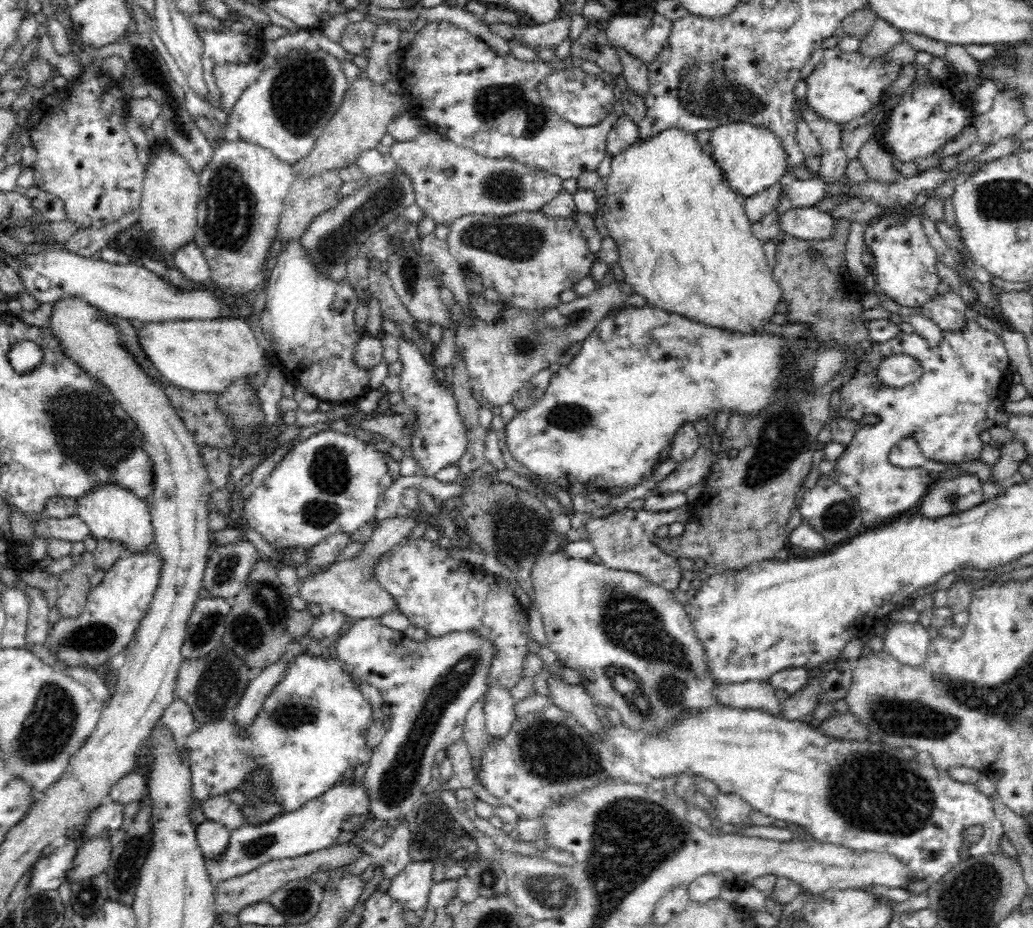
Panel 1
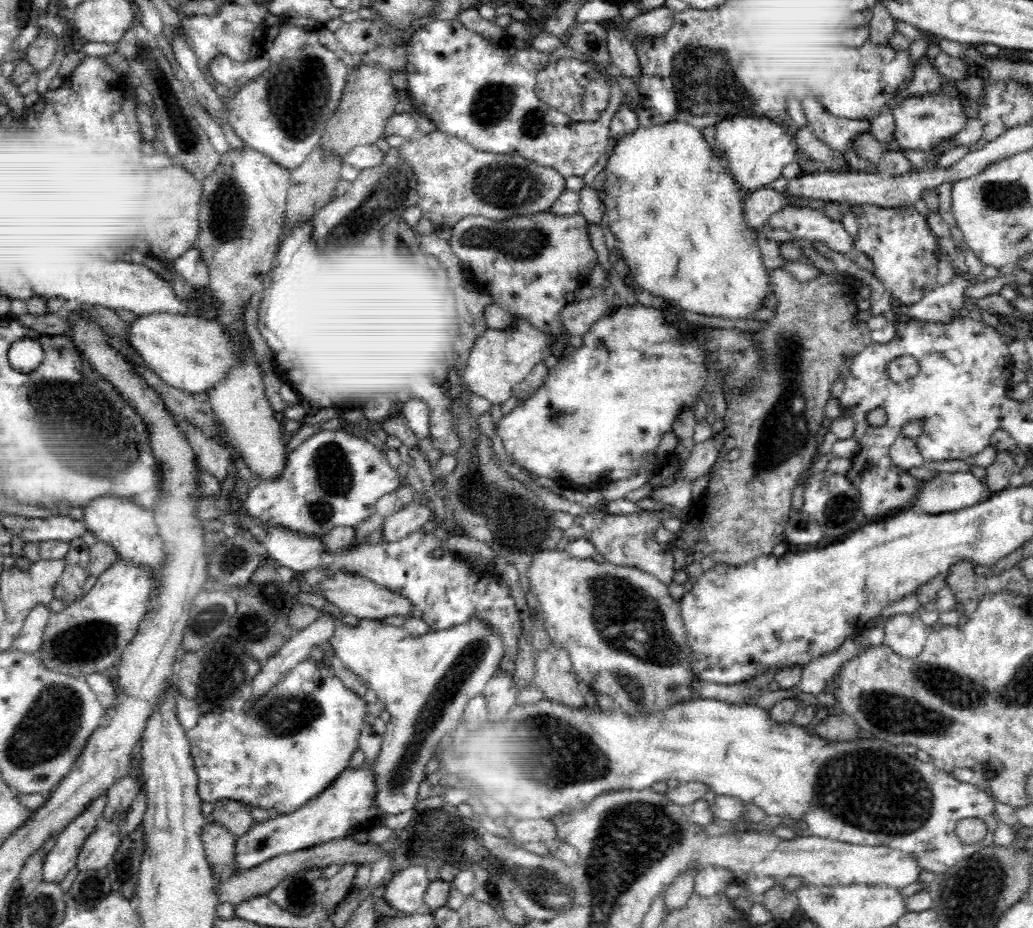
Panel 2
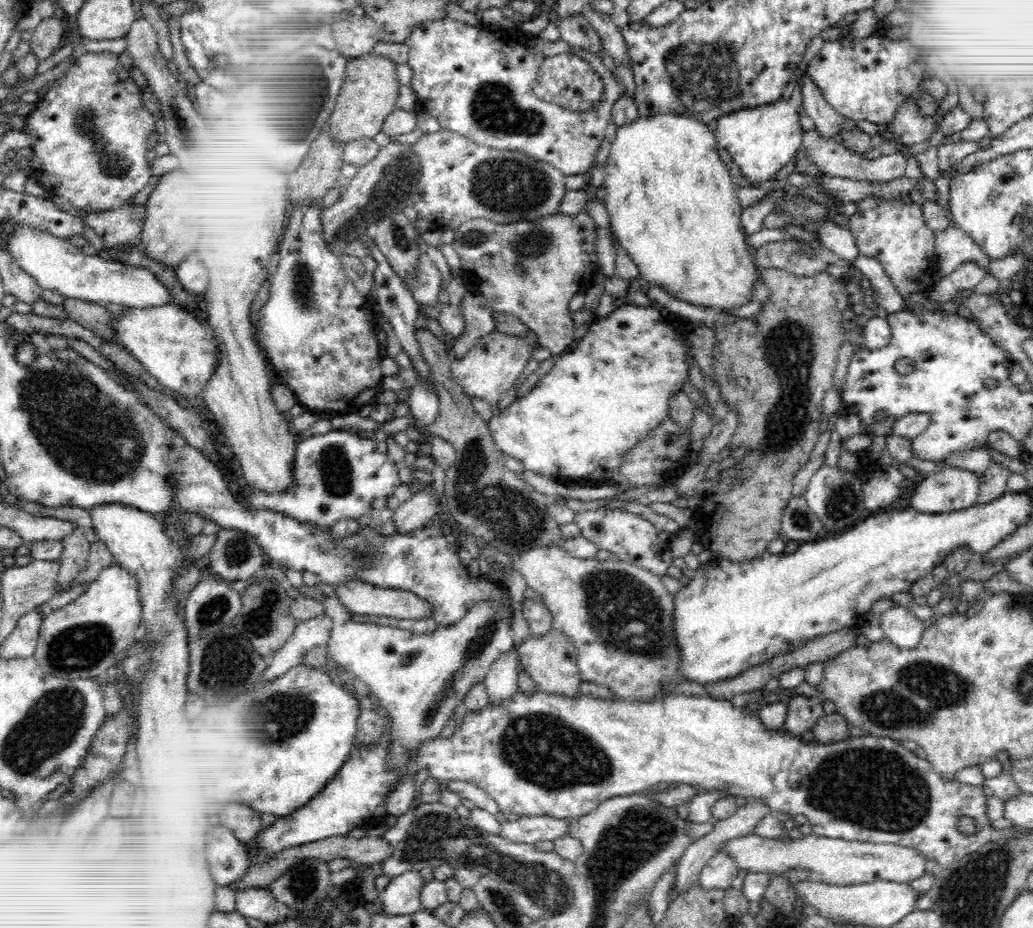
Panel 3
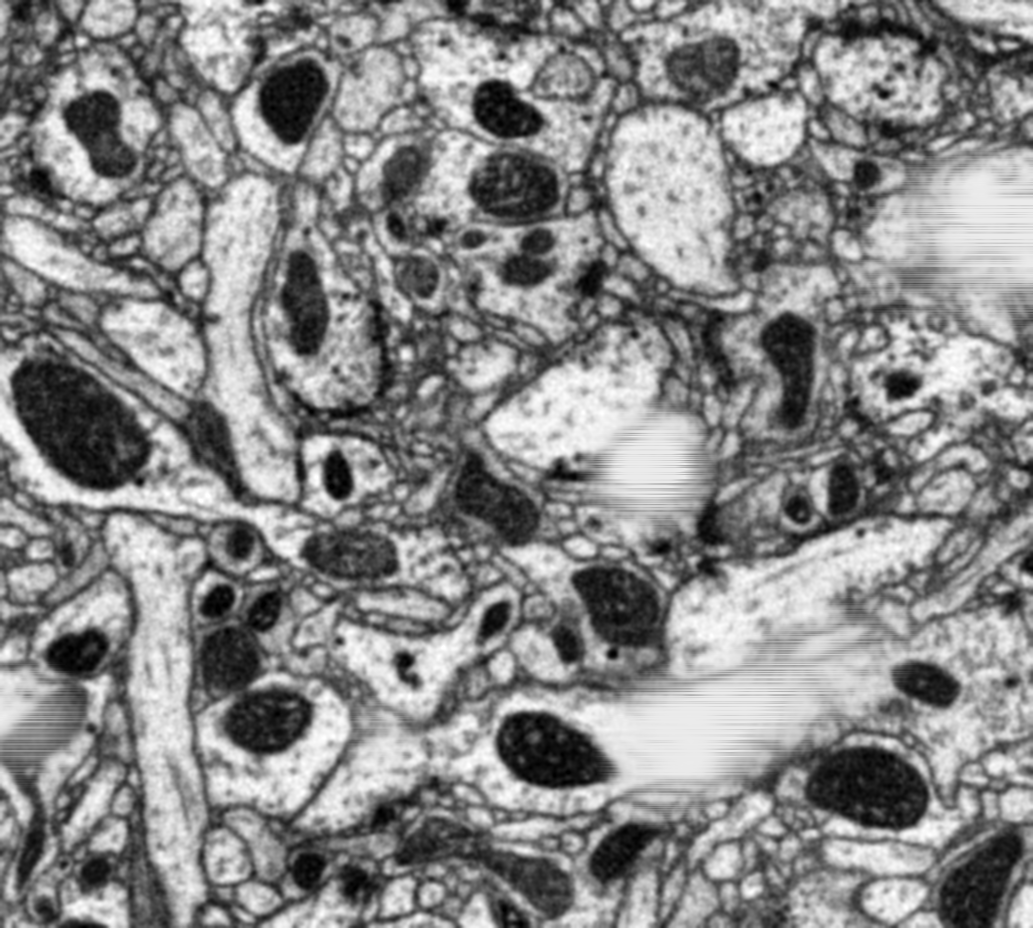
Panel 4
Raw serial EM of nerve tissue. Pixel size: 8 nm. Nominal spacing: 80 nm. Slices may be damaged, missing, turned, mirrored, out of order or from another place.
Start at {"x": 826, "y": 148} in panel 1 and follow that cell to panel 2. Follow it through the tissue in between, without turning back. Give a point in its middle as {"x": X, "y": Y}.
{"x": 836, "y": 132}

